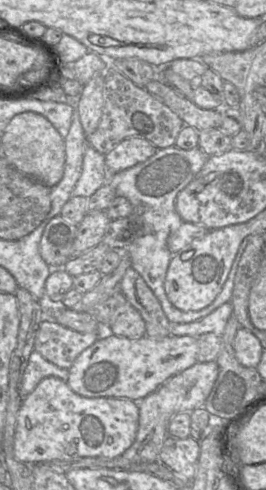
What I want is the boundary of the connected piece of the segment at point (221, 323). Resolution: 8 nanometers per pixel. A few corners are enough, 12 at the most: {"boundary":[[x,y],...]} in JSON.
{"boundary":[[230,302],[203,319],[171,323],[170,335],[222,336],[233,315]]}

